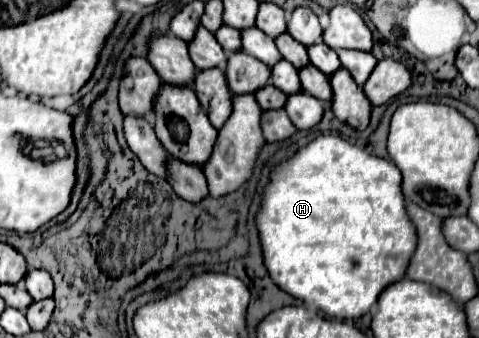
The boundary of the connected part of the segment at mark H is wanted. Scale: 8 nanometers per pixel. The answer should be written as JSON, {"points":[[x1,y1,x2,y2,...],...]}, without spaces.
{"points":[[334,135,312,139,272,169,254,221,264,267,276,287,336,321,358,319,376,303,384,285,402,279,416,245,400,193,400,171,388,159,374,157]]}

